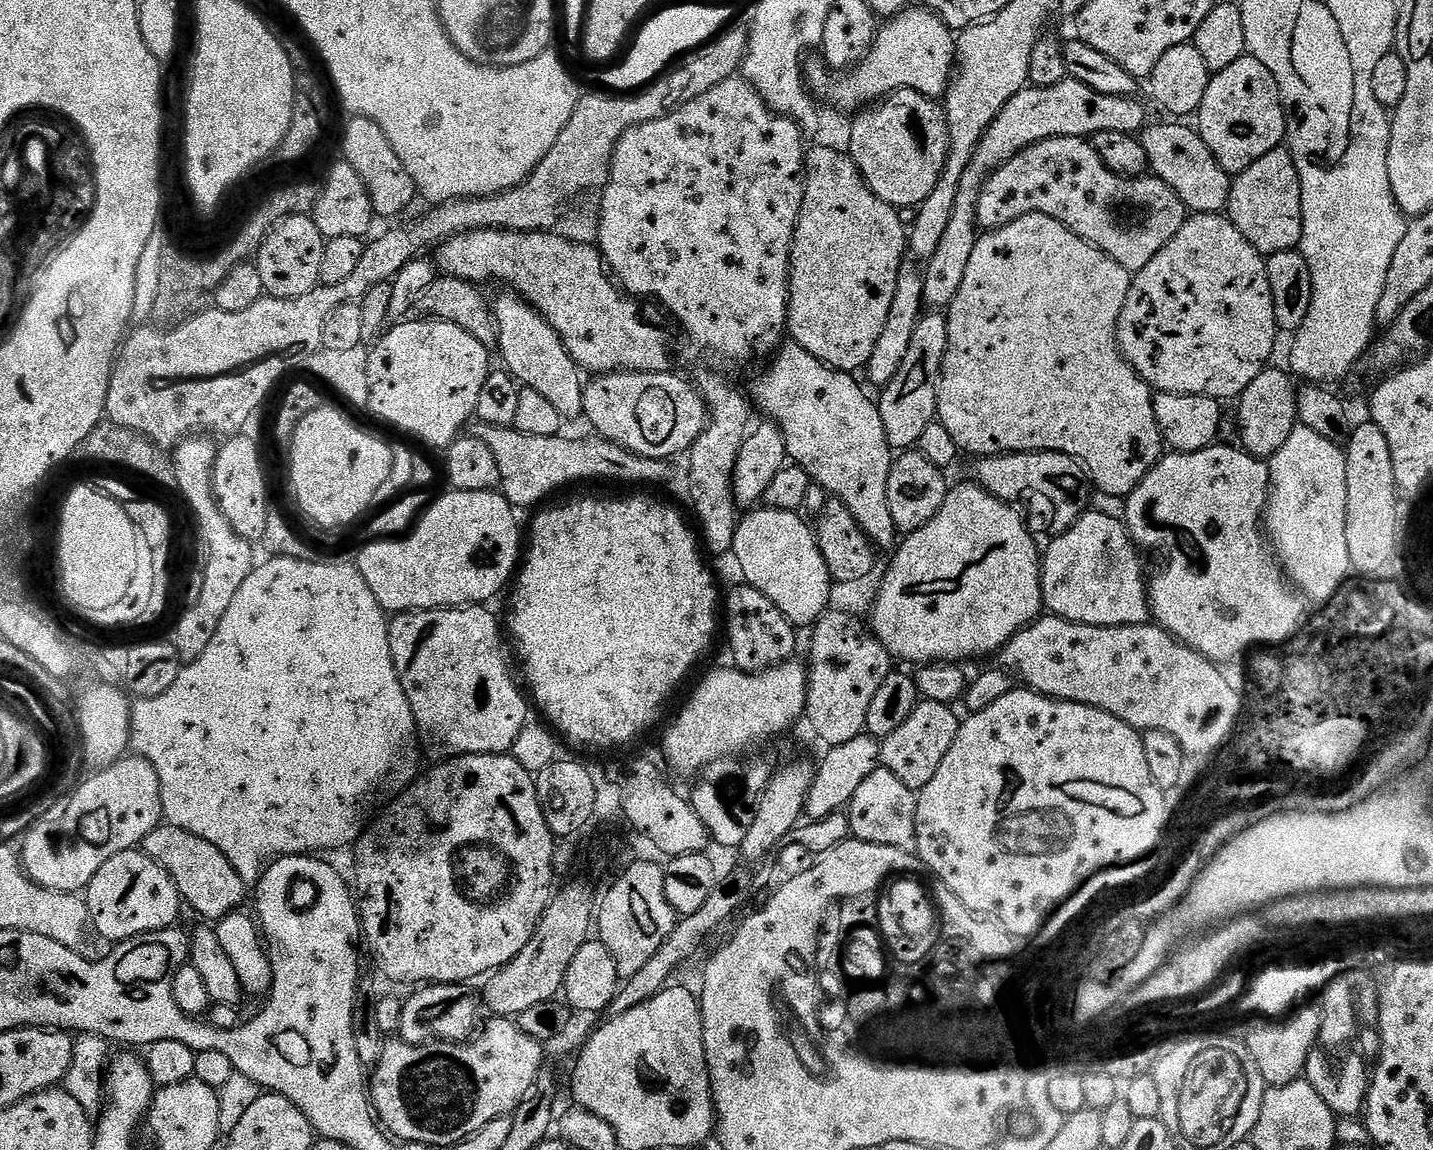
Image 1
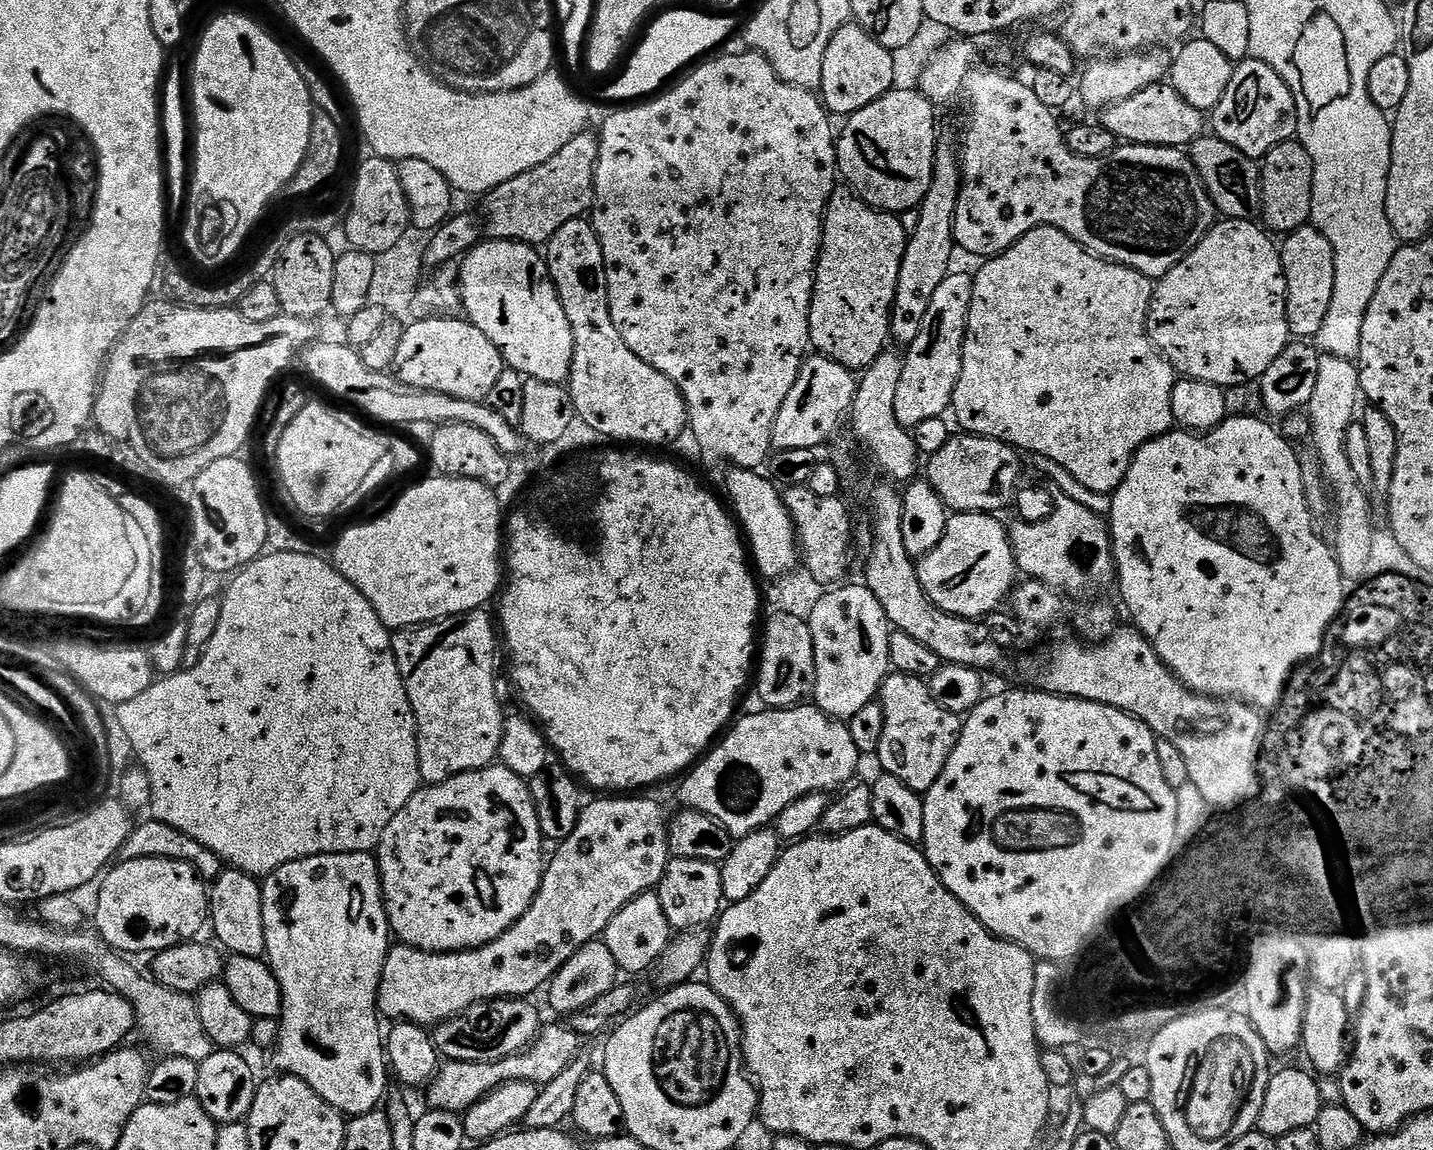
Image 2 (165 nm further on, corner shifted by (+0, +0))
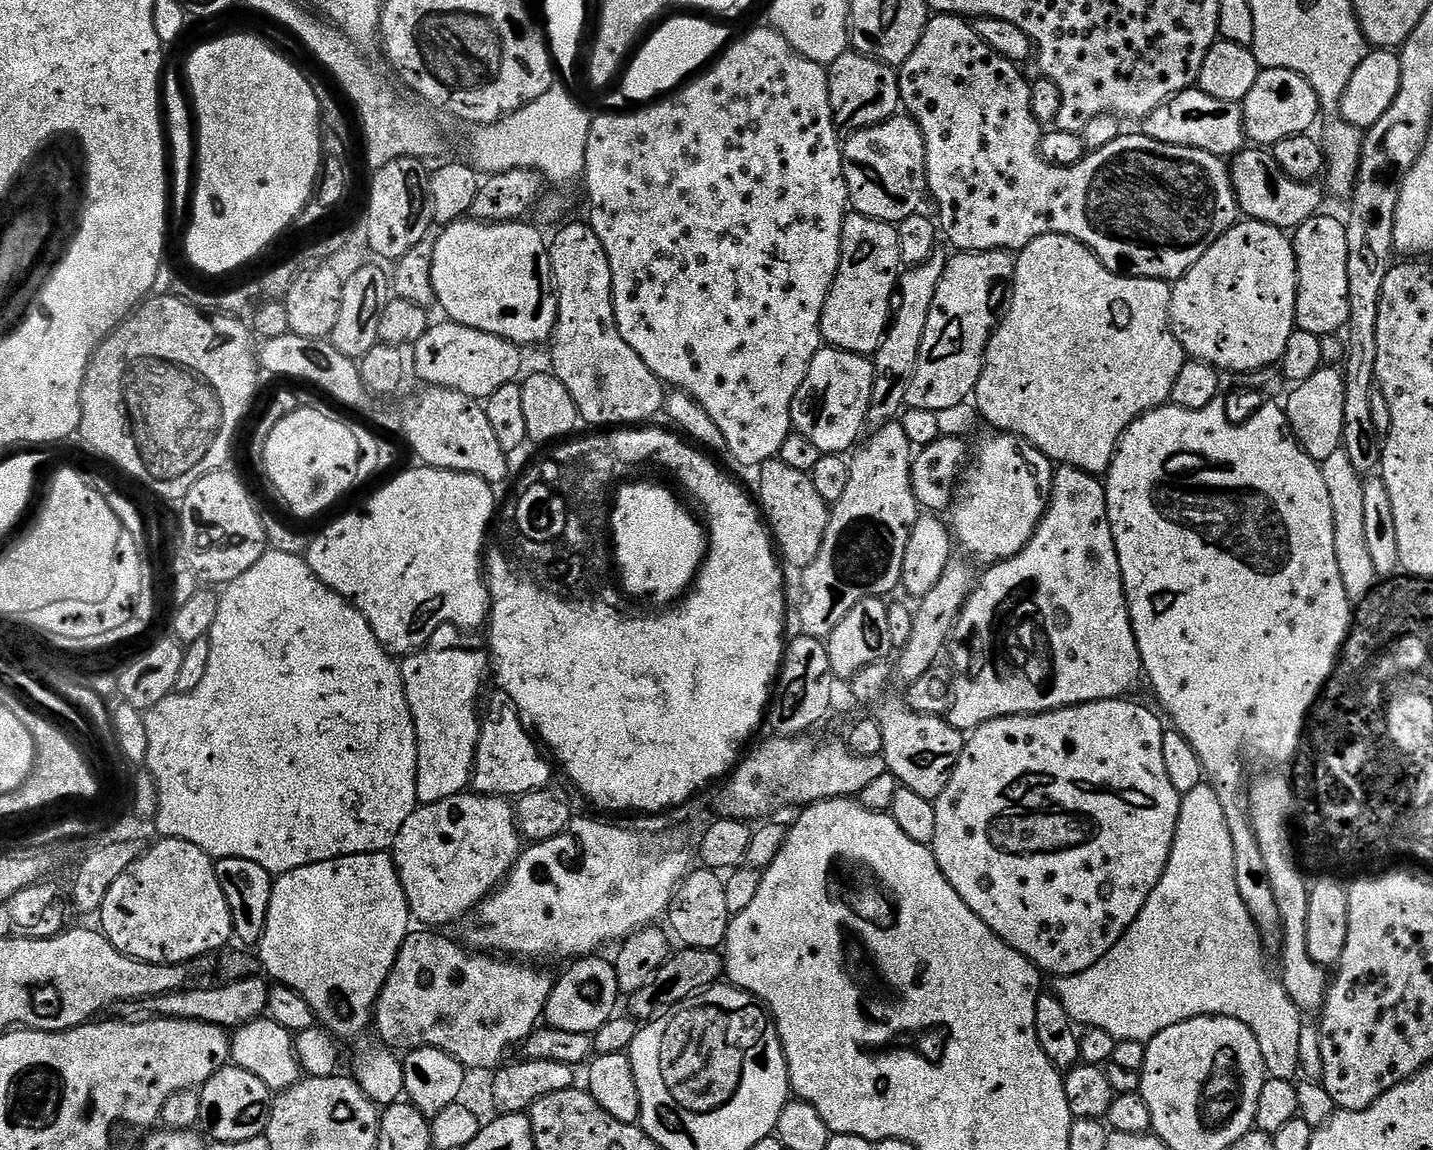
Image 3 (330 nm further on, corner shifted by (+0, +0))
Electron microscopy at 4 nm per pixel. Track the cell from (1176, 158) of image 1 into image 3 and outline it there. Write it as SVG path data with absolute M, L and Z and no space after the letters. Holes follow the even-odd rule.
M1248 146L1237 152L1230 160L1232 185L1236 188L1236 197L1240 202L1240 211L1247 219L1261 220L1273 224L1276 228L1295 230L1301 224L1317 215L1324 204L1326 192L1316 182L1301 182L1290 178L1278 166L1275 155L1260 146Z

